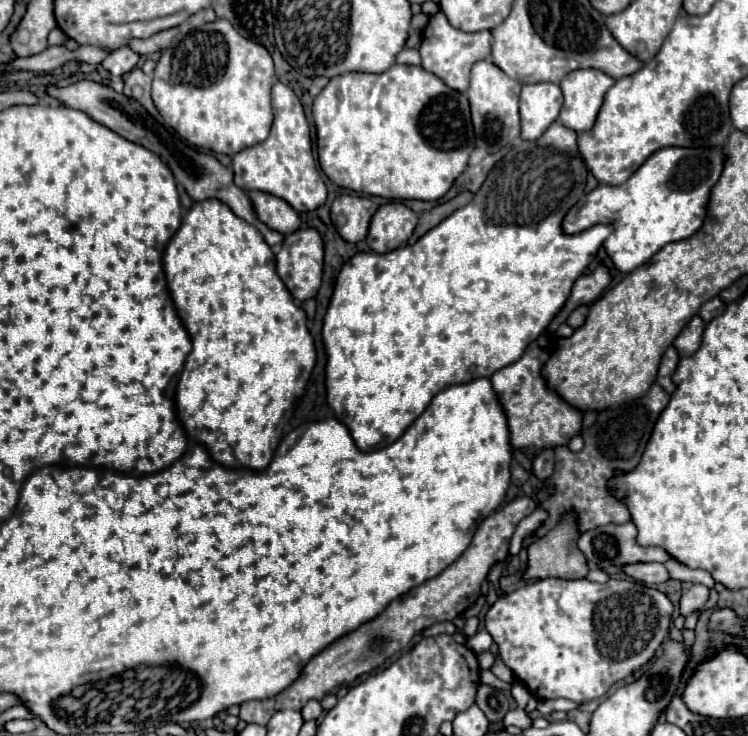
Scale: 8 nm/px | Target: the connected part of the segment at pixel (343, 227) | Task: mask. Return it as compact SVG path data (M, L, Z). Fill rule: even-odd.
M338 195L330 207L330 215L342 239L356 243L366 237L370 219L376 209L378 205L372 203L368 197Z

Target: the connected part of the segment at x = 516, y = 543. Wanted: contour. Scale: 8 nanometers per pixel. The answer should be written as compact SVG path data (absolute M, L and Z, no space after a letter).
M535 509L529 516L525 517L516 527L514 535L510 540L509 553L518 555L522 549L523 539L531 535L546 520L548 513L544 509Z

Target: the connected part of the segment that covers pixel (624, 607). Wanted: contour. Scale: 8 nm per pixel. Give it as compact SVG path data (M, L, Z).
M540 579L534 583L528 583L520 589L516 589L514 593L506 593L504 597L500 597L490 611L486 613L486 629L492 635L492 639L498 643L500 649L500 657L506 663L506 667L512 669L512 673L524 681L524 685L538 697L538 699L570 699L574 703L586 703L586 701L594 701L598 697L602 697L616 681L622 681L624 677L632 675L634 671L638 671L642 665L646 665L656 649L662 645L662 641L668 635L668 629L672 625L672 613L674 613L674 605L672 601L658 589L646 587L640 581L622 581L622 579L608 579L606 583L594 583L588 579L576 579L576 581L568 581L568 579Z

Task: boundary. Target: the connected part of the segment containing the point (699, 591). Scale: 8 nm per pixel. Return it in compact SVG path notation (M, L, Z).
M694 583L690 591L686 591L680 599L680 613L682 615L688 615L692 613L694 609L702 609L704 603L708 601L708 593L710 589L706 585L700 585L700 583Z

